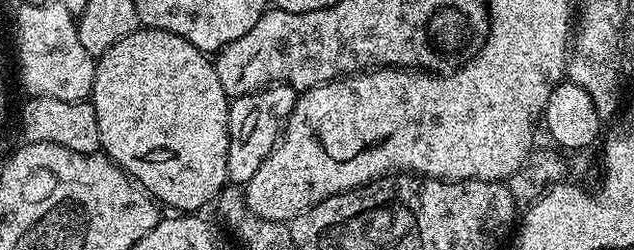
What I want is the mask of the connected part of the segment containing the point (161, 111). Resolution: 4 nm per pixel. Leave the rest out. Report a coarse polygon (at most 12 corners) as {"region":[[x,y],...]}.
{"region":[[142,26],[98,57],[100,149],[164,209],[228,183],[208,53]]}

